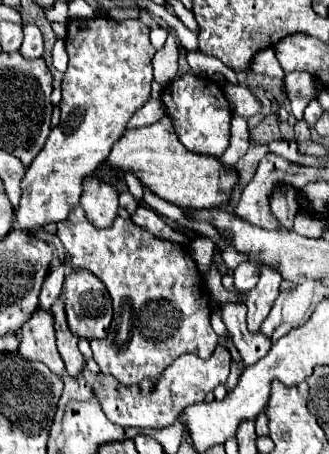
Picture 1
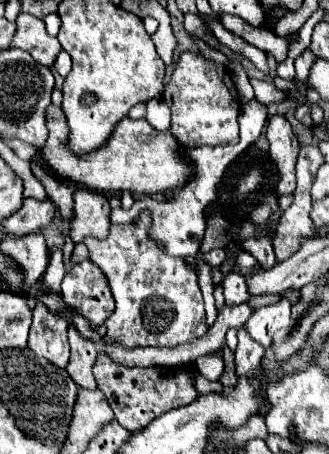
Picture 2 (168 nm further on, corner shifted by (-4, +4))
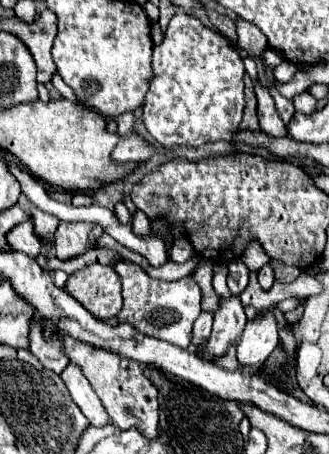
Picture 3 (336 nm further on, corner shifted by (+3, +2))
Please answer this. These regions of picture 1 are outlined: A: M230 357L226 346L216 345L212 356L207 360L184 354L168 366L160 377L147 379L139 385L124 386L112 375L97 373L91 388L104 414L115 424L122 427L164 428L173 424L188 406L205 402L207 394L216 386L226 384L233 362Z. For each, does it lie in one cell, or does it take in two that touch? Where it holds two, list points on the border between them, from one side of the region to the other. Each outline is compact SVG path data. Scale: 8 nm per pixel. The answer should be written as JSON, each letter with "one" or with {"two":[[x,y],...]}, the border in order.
{"A":"one"}

